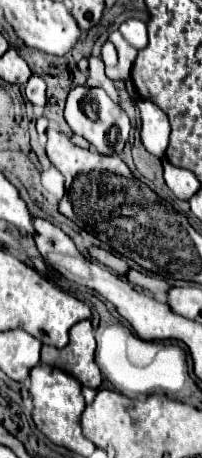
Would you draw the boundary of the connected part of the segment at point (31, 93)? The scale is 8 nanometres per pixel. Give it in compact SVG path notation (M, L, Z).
M32 75L28 79L28 83L26 83L26 97L36 107L44 107L44 103L46 103L46 83L38 75Z

